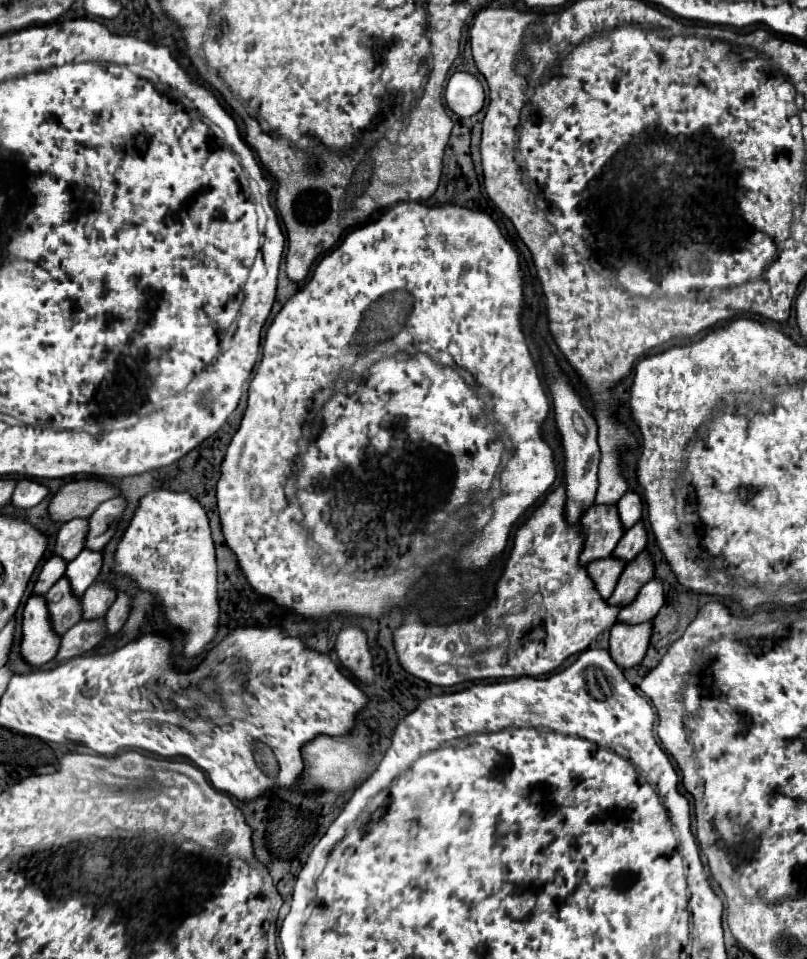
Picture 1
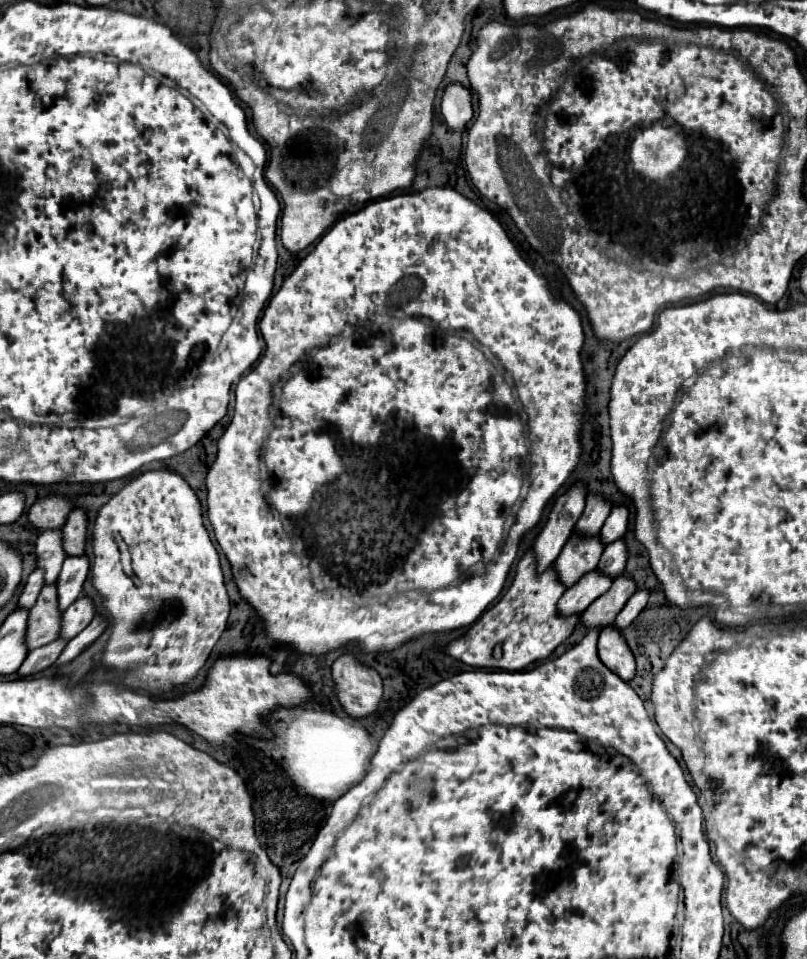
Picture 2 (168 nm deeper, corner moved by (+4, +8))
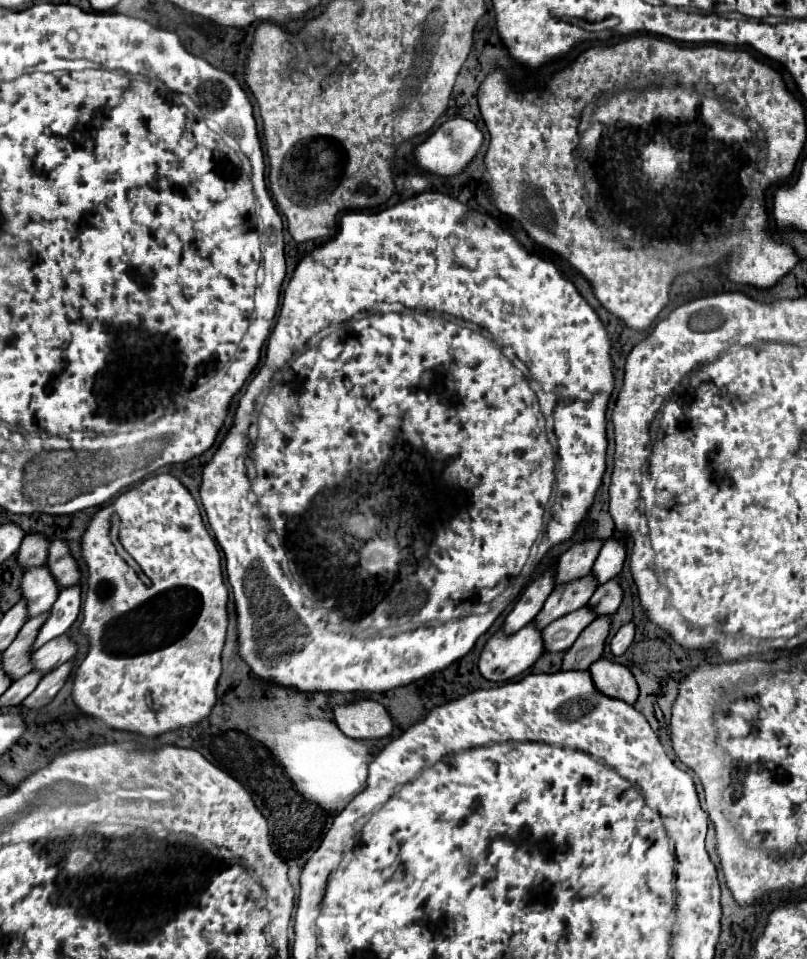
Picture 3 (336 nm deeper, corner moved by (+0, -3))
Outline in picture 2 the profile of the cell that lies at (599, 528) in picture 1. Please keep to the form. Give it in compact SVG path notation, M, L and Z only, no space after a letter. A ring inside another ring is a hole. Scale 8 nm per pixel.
M599 536L595 538L569 538L567 546L561 550L559 558L555 560L557 578L563 586L571 588L577 584L587 572L595 570L603 552L603 544Z

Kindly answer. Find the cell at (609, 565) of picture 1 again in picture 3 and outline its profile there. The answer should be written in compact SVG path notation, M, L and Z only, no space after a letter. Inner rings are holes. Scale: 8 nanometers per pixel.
M581 607L569 615L563 615L559 619L555 619L551 625L547 625L543 629L543 641L545 641L545 649L547 651L565 651L569 649L575 639L579 637L579 633L593 621L595 617L591 617L591 609Z

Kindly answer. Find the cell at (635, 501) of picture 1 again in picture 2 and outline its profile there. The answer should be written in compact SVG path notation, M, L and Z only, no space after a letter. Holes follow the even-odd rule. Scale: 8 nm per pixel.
M625 506L613 508L611 514L609 514L609 518L605 520L605 524L601 528L601 534L599 534L603 546L607 546L607 544L611 544L611 542L615 542L619 538L623 538L625 532L627 532L627 522L629 522L629 510Z

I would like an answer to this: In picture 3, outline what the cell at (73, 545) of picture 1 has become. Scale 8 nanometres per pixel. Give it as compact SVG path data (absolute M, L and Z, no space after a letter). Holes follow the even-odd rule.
M47 565L39 569L27 569L23 575L23 597L27 599L29 617L35 617L43 611L49 611L59 595L59 585L55 585L55 577L47 573Z

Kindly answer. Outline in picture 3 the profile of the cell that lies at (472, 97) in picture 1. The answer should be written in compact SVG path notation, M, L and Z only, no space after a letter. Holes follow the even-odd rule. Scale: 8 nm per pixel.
M455 117L449 119L447 123L443 123L423 145L419 145L415 149L415 159L417 163L437 175L455 175L459 173L479 151L479 147L483 145L483 133L477 129L477 125L473 121Z

